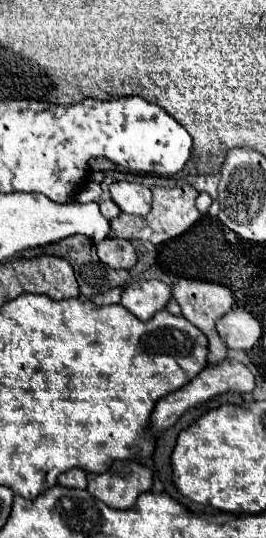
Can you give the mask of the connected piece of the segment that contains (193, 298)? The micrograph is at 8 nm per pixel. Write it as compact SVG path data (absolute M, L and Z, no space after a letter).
M180 279L174 289L174 299L178 301L178 305L182 307L182 315L192 323L196 325L208 339L208 365L216 365L220 361L224 361L228 357L228 349L226 347L217 347L217 342L220 341L220 337L214 329L214 323L216 319L224 317L232 305L234 305L234 297L232 297L232 291L220 283L206 283L206 281L194 281L194 279Z

